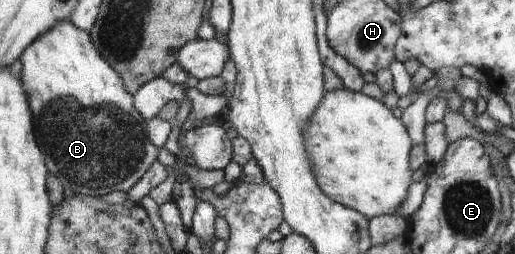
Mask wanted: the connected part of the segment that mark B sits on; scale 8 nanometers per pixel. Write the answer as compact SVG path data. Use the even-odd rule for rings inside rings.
M72 20L60 22L55 25L51 31L45 33L40 39L37 39L25 52L21 58L24 66L22 72L22 81L30 96L32 103L32 111L34 116L34 123L36 126L37 142L40 143L41 150L44 150L45 156L48 159L48 167L50 172L55 174L57 178L63 181L67 188L72 188L75 193L85 193L91 196L108 196L115 191L129 192L147 172L147 168L157 158L159 149L153 146L150 138L147 138L148 130L145 130L145 117L136 106L135 95L128 89L124 83L124 78L121 76L120 71L112 64L109 64L96 42L93 40L92 34L89 31L83 30L78 27Z

